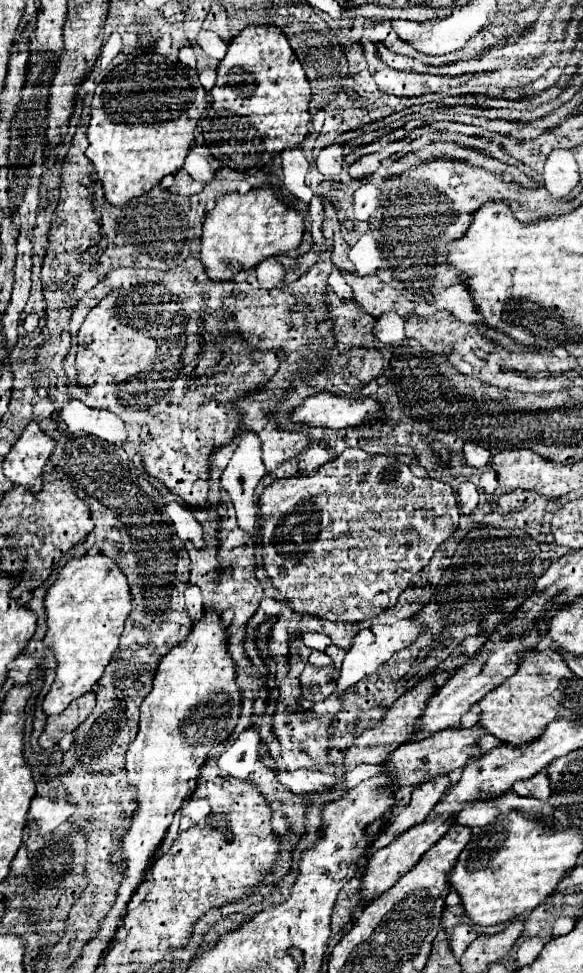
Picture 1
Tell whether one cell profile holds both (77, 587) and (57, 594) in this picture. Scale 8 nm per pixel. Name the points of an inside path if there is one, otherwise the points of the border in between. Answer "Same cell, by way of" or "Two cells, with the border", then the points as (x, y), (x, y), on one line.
Same cell, by way of (66, 584)

